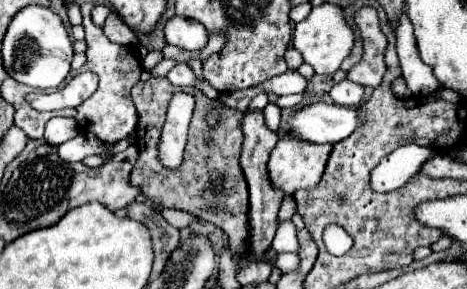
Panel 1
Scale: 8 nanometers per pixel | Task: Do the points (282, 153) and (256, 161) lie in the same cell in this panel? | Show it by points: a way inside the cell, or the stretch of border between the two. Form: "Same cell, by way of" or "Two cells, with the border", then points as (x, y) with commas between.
Two cells, with the border (279, 140), (270, 153), (267, 166), (269, 178), (272, 180), (273, 186), (276, 186), (283, 194)

